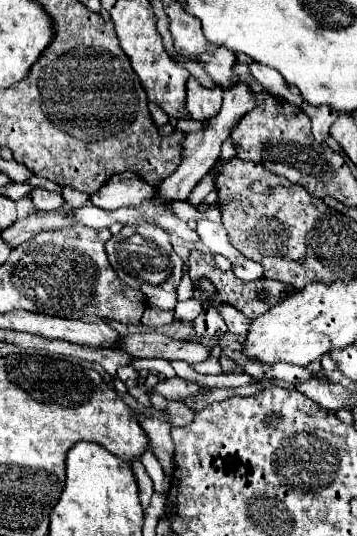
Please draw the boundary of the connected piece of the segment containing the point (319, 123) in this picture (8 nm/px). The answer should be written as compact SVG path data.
M307 102L301 104L303 112L311 118L311 124L313 124L313 136L317 142L325 142L327 136L329 136L329 128L331 124L337 120L337 112L331 110L331 106L311 106Z

